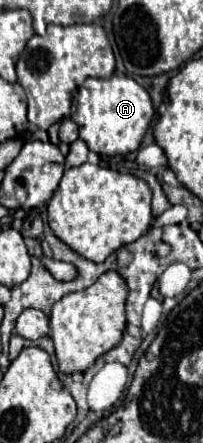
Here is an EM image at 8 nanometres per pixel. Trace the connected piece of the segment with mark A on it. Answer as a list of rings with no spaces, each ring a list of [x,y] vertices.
[[[108,77],[108,79],[86,79],[78,87],[76,113],[72,121],[80,127],[80,139],[86,141],[88,149],[98,155],[126,155],[140,147],[146,129],[150,127],[154,107],[148,91],[138,85],[132,77]]]

